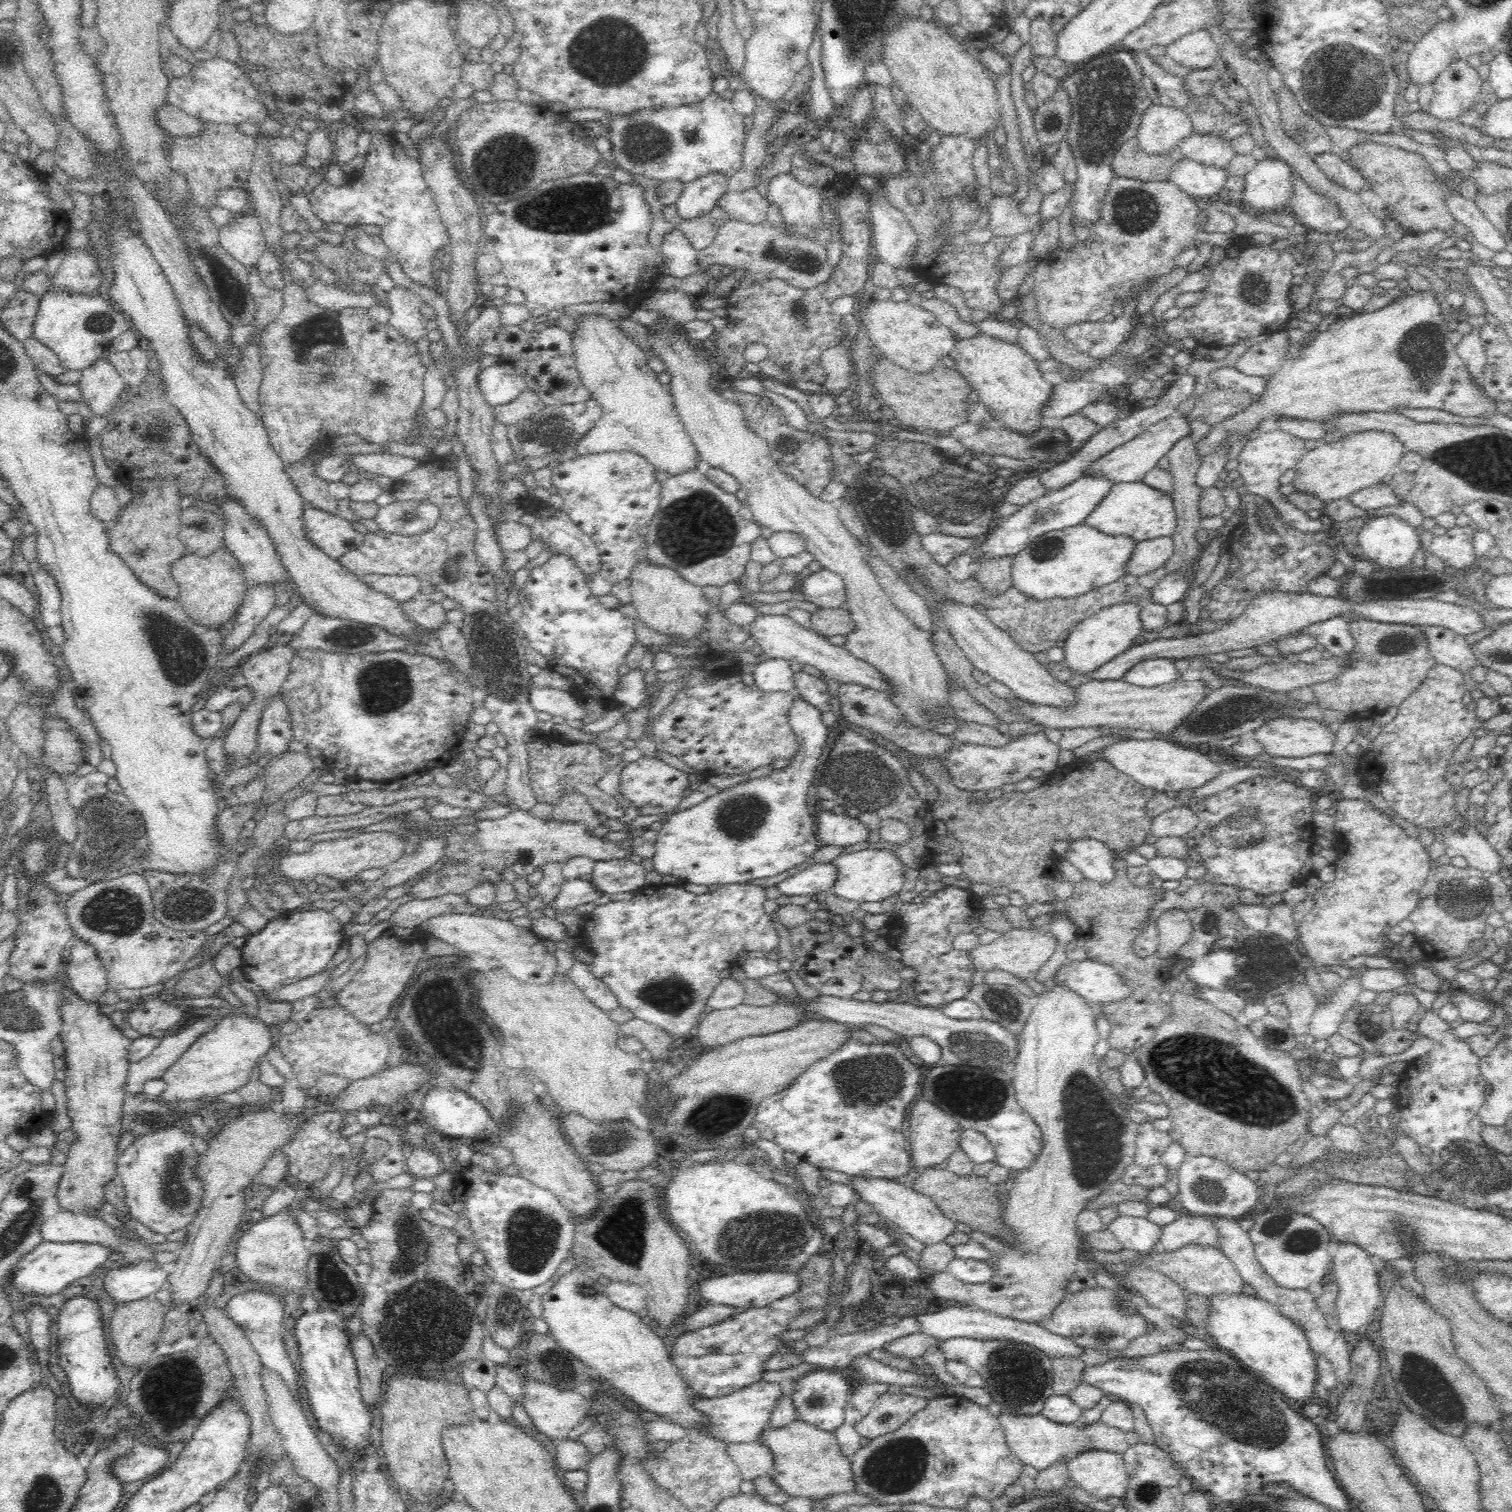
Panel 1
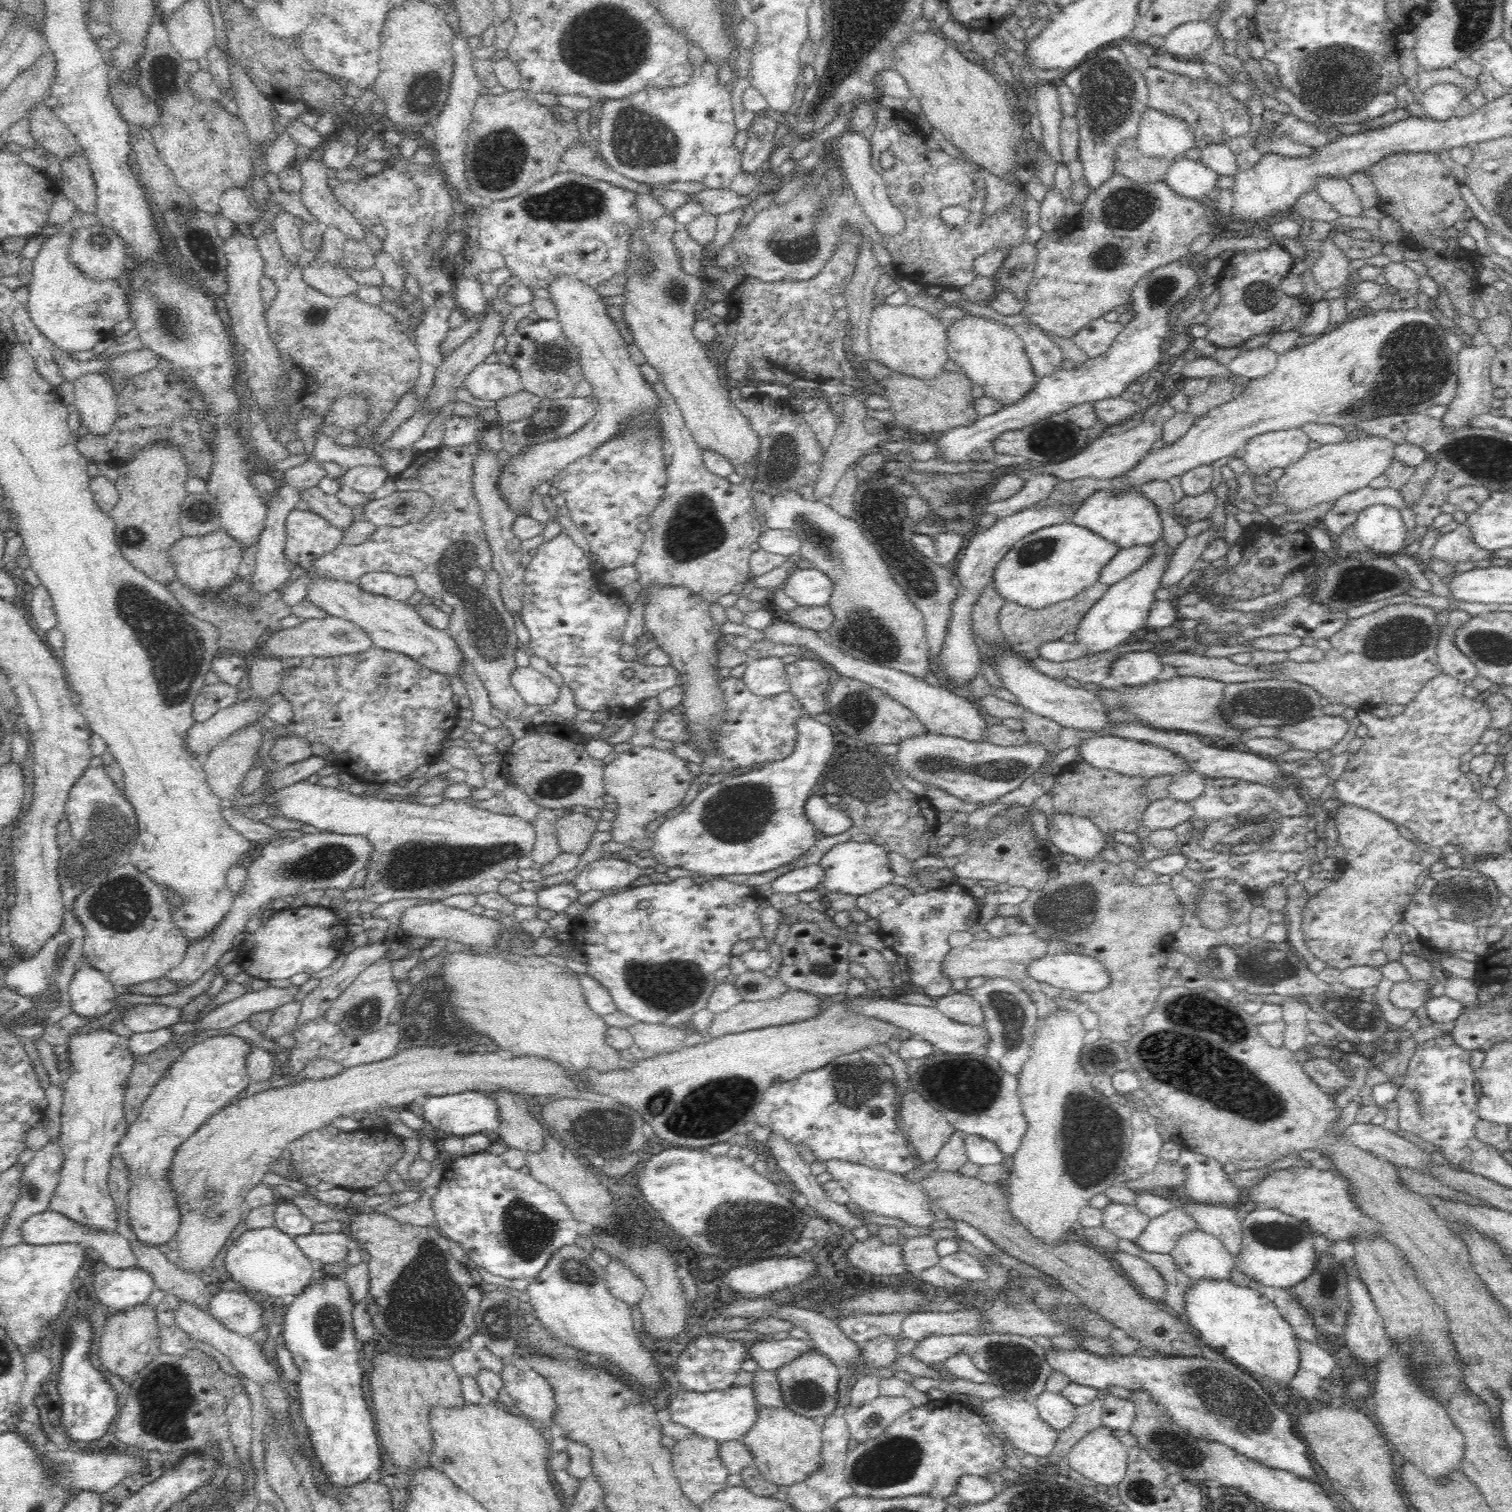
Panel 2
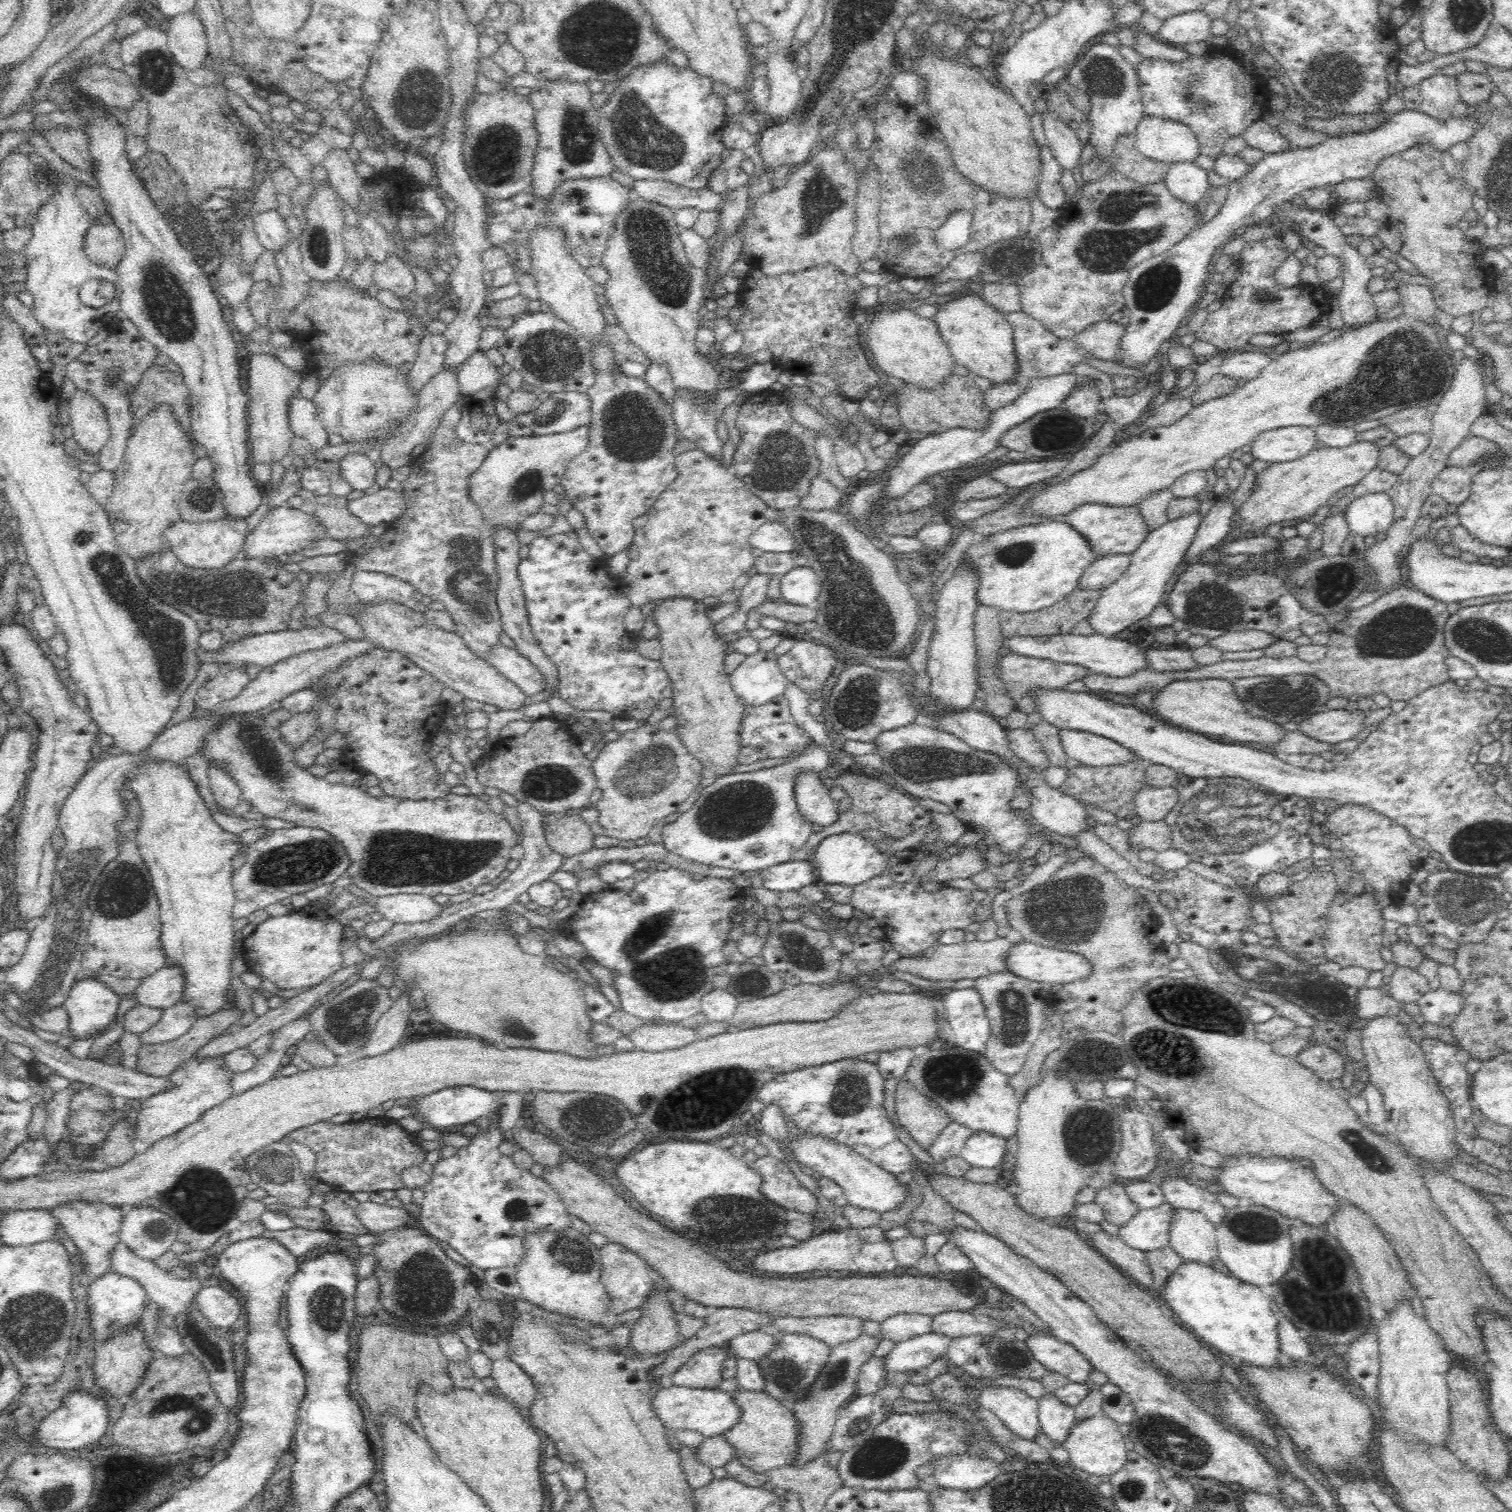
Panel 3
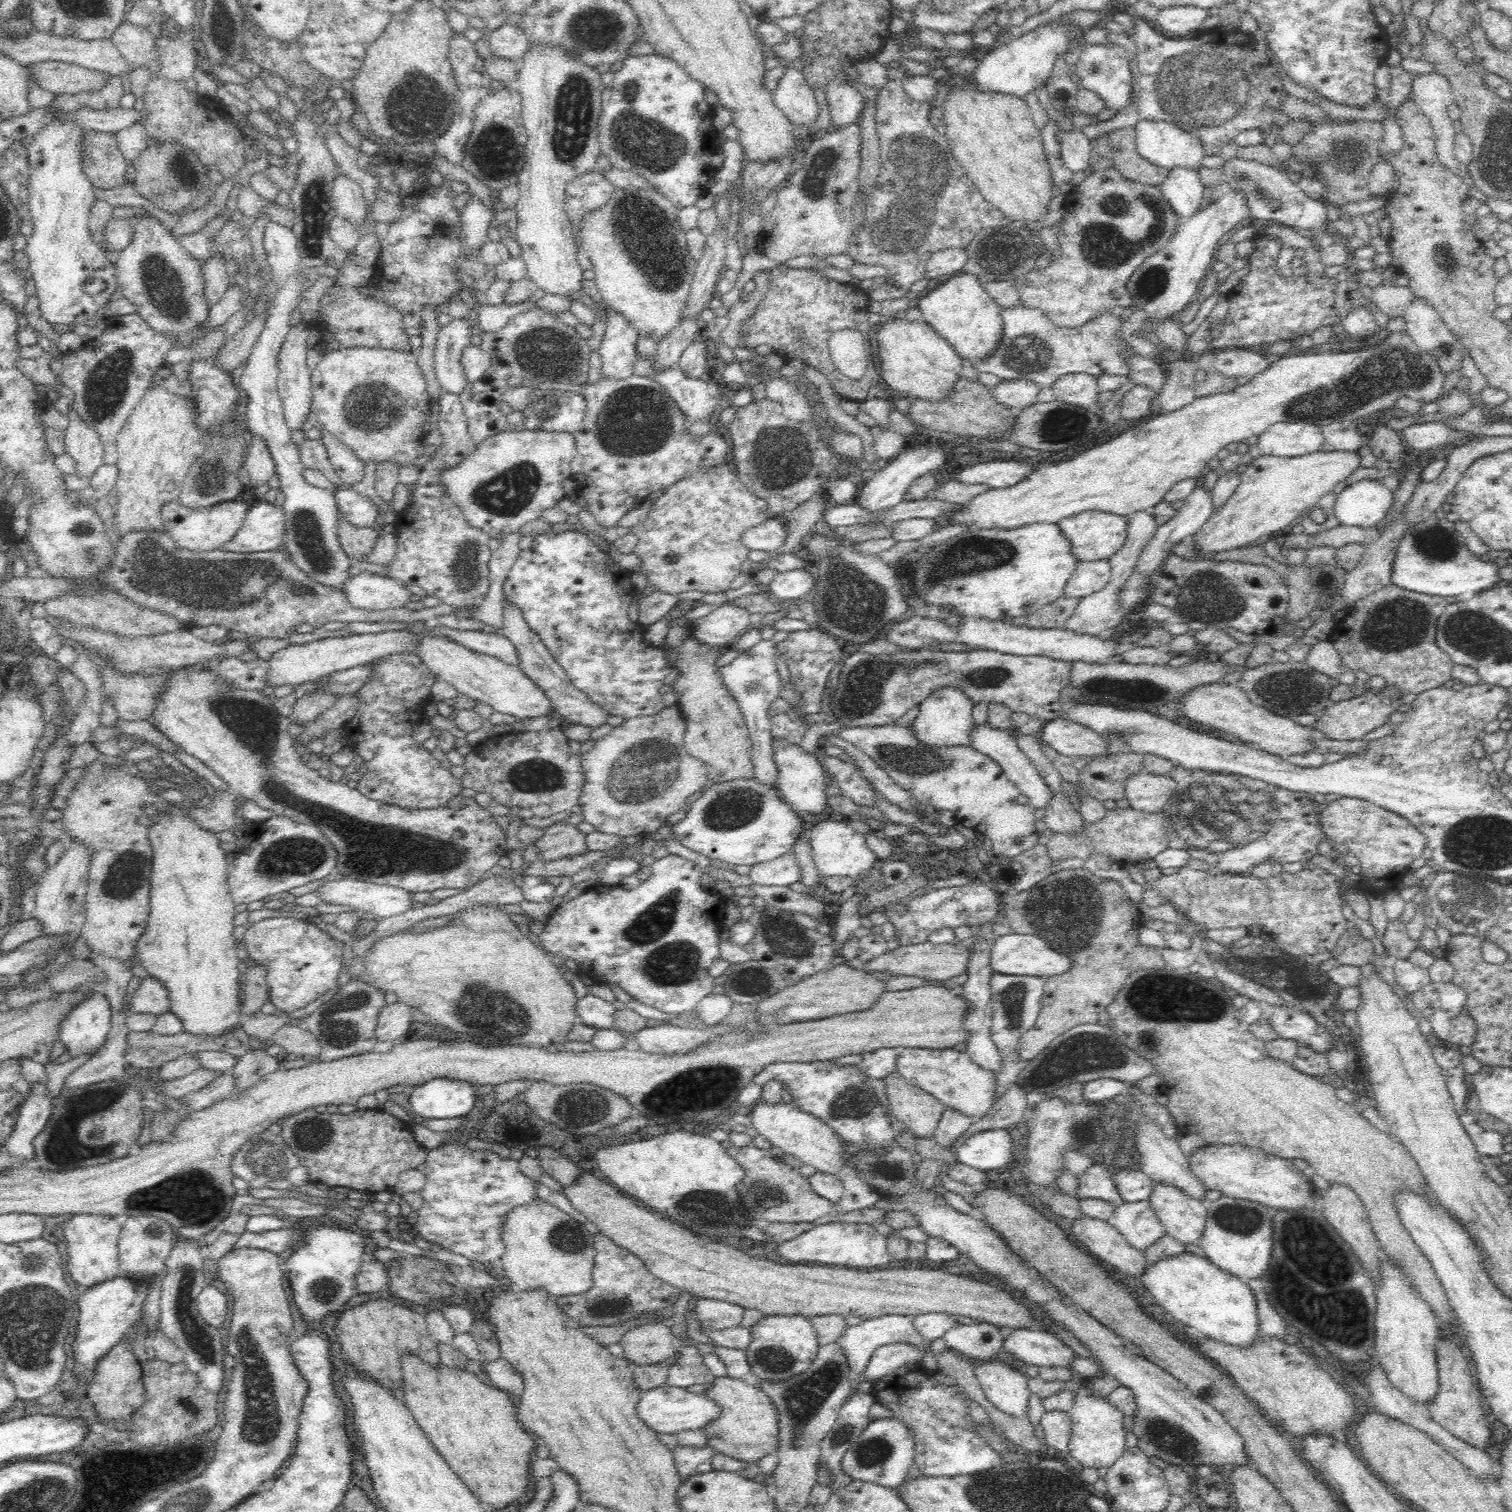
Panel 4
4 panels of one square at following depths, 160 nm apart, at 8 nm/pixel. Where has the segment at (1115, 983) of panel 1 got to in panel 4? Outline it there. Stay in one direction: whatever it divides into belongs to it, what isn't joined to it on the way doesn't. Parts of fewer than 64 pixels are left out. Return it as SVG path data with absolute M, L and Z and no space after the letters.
M1008 934L997 937L991 943L990 963L992 971L1012 976L1032 976L1047 979L1060 977L1066 974L1074 962L1064 954L1060 954L1050 949L1042 938L1032 935Z

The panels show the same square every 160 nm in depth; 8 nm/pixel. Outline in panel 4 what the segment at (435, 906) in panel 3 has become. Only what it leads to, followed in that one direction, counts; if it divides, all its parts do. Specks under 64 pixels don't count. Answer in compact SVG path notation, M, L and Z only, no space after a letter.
M344 877L339 881L328 879L328 883L319 888L321 898L325 902L335 905L346 905L354 908L357 912L371 912L377 919L404 914L418 906L412 897L413 893L388 885L376 885L372 882L364 882Z

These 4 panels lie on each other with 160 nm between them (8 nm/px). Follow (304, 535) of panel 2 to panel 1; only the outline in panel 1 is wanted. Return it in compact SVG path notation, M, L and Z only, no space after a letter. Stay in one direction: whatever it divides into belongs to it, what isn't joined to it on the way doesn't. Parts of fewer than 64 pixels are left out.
M310 507L304 510L306 535L312 545L321 548L332 558L340 558L349 550L364 544L366 535L354 527L353 522L340 518L337 514Z

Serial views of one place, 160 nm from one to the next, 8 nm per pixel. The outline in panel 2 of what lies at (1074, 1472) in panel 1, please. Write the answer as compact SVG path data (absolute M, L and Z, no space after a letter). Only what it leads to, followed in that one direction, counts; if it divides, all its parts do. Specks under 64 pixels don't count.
M1102 1426L1072 1448L1067 1462L1071 1470L1094 1484L1118 1487L1127 1473L1128 1452L1112 1431Z

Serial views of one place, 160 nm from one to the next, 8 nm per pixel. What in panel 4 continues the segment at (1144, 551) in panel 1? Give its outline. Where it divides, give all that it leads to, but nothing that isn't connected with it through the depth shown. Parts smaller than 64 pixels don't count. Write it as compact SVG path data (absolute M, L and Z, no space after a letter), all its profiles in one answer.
M1108 559L1080 562L1070 577L1064 597L1084 599L1090 594L1100 592L1112 578L1111 562Z

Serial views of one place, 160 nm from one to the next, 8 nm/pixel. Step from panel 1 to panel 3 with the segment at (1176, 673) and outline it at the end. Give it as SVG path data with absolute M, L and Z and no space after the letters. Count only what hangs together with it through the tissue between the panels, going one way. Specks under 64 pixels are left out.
M1055 634L1041 637L1012 637L1004 642L1014 653L1030 658L1043 658L1064 664L1078 664L1091 670L1092 674L1102 674L1110 677L1124 678L1138 671L1149 669L1145 650L1140 649L1130 641L1106 638L1100 635Z

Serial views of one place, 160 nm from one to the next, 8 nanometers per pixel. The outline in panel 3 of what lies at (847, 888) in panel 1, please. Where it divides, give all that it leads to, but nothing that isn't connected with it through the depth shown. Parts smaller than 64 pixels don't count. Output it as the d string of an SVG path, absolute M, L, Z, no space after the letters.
M850 833L825 838L816 849L812 865L821 886L837 884L852 888L890 870L889 857L874 847L874 842Z

